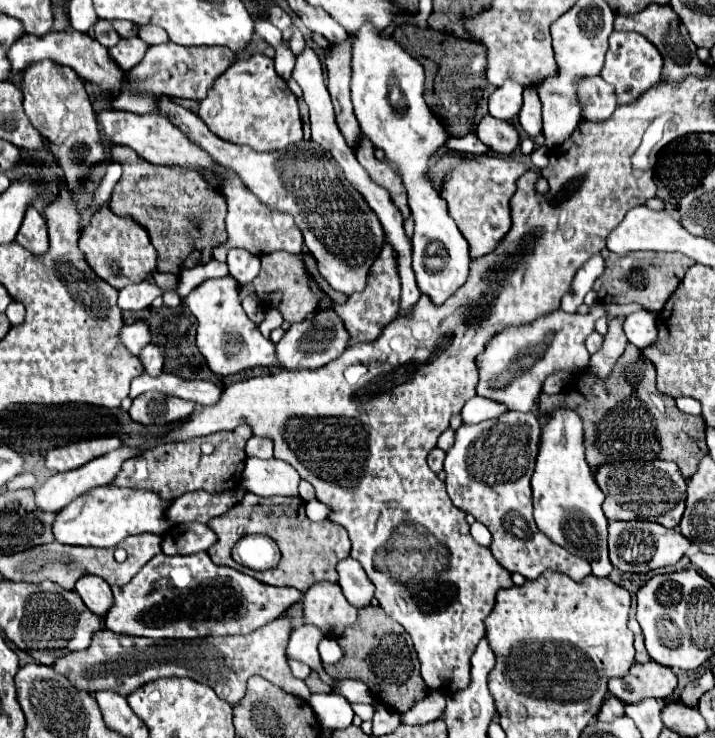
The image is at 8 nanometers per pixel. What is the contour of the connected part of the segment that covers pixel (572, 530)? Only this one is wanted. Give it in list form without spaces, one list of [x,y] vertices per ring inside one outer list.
[[[554,409],[544,417],[540,431],[540,449],[532,475],[534,521],[542,533],[570,553],[584,557],[592,565],[592,575],[610,577],[614,567],[608,561],[608,521],[602,511],[604,493],[592,479],[584,457],[584,427],[574,409]]]

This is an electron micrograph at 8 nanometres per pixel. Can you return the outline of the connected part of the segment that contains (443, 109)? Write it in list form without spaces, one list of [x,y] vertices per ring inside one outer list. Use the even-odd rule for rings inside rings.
[[[404,25],[398,27],[392,37],[402,43],[404,49],[408,49],[408,53],[412,57],[416,55],[434,55],[438,69],[442,69],[436,75],[436,85],[434,85],[434,95],[436,95],[436,103],[432,103],[432,111],[438,113],[438,117],[442,119],[444,129],[448,131],[450,137],[464,137],[472,131],[474,123],[476,123],[476,99],[474,99],[474,91],[484,89],[488,85],[486,81],[486,73],[484,73],[484,65],[486,65],[486,57],[484,57],[484,47],[480,47],[476,41],[462,41],[456,39],[448,33],[440,33],[434,29],[420,29],[416,25]],[[474,75],[474,77],[472,77]],[[450,105],[452,105],[452,115],[450,115]]]

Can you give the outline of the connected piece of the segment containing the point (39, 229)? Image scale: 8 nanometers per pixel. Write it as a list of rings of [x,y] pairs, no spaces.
[[[30,205],[28,213],[24,215],[24,221],[20,225],[20,231],[16,235],[16,241],[32,251],[34,255],[42,255],[48,251],[48,233],[46,233],[46,221],[44,217]]]

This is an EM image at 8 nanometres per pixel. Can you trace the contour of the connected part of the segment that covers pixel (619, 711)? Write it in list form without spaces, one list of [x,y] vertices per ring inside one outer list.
[[[608,697],[600,707],[598,721],[612,721],[612,719],[616,719],[620,715],[624,715],[624,703],[618,701],[616,697]]]

